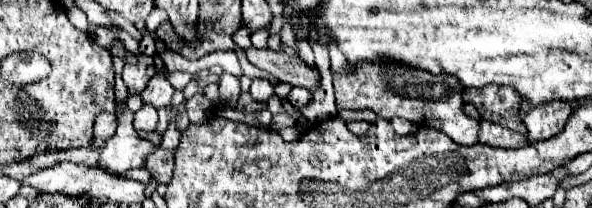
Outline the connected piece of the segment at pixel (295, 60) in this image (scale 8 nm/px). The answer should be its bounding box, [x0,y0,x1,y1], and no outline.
[244,46,320,92]

